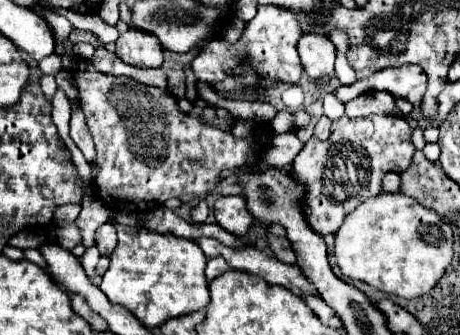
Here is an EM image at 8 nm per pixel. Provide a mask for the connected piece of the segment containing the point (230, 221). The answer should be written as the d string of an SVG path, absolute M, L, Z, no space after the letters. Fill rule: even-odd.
M241 195L219 197L213 205L213 213L217 217L217 223L233 235L247 233L251 221L253 221L253 217L249 215L249 211L245 207L245 199Z

